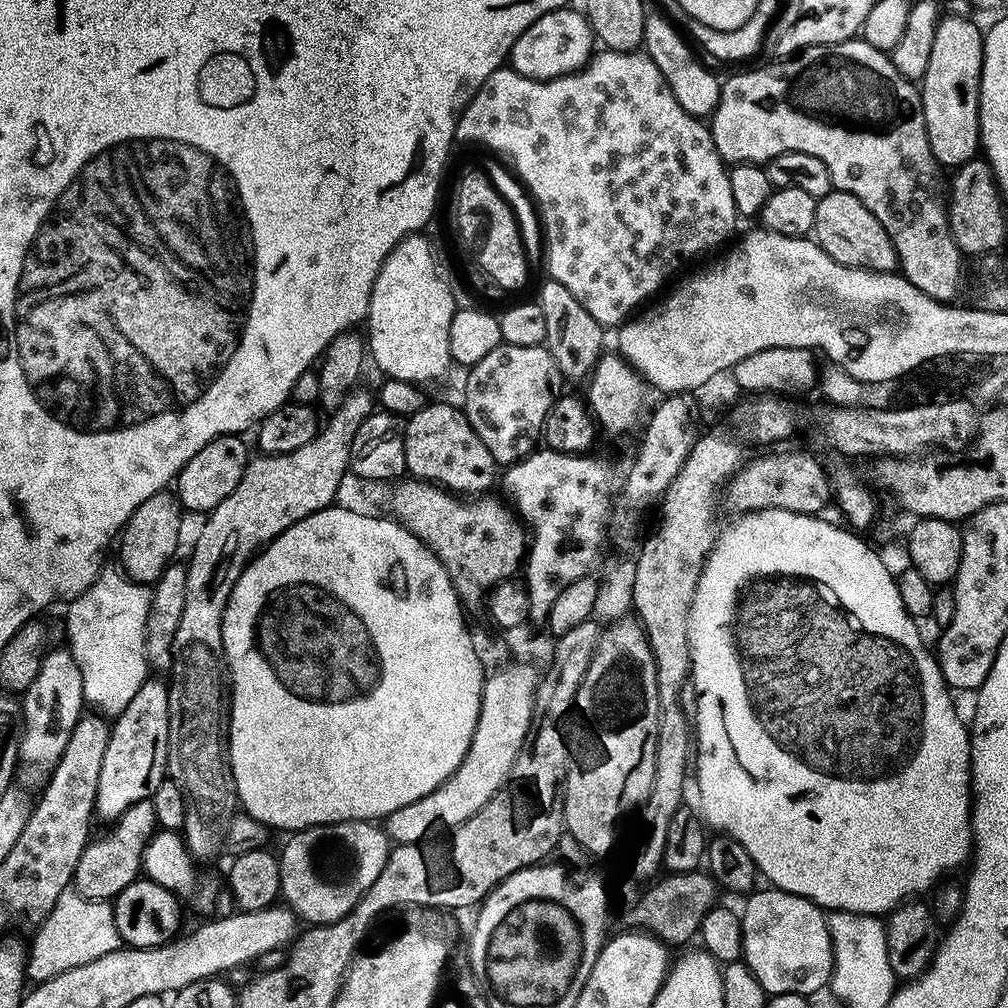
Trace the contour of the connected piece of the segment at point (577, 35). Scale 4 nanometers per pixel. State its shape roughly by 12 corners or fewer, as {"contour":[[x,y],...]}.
{"contour":[[542,14],[516,39],[510,67],[535,80],[579,72],[594,55],[588,17]]}

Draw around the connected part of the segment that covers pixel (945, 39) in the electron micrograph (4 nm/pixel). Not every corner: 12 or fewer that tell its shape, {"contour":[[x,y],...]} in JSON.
{"contour":[[941,15],[920,88],[930,150],[955,170],[980,148],[984,37]]}

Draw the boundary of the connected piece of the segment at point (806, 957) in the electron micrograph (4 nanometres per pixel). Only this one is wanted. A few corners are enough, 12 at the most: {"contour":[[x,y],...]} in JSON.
{"contour":[[747,897],[743,963],[765,992],[811,997],[834,966],[825,909]]}

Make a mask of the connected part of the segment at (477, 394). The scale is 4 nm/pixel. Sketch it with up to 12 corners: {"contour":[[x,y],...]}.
{"contour":[[544,346],[467,369],[462,411],[497,465],[537,447],[561,395]]}

